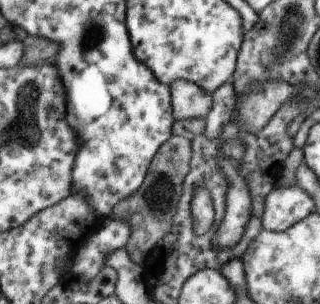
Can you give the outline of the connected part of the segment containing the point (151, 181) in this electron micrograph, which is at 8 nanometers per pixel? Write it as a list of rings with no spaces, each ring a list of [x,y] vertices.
[[[170,135],[168,140],[165,140],[156,151],[156,154],[151,158],[148,165],[148,175],[144,175],[140,186],[125,199],[118,201],[114,207],[111,208],[108,218],[116,221],[127,221],[129,228],[129,237],[126,244],[123,246],[127,252],[128,258],[138,266],[145,265],[145,256],[149,254],[151,248],[163,238],[172,226],[173,216],[175,215],[176,205],[181,195],[182,182],[179,179],[186,176],[189,169],[189,160],[191,157],[191,142],[183,137]]]

